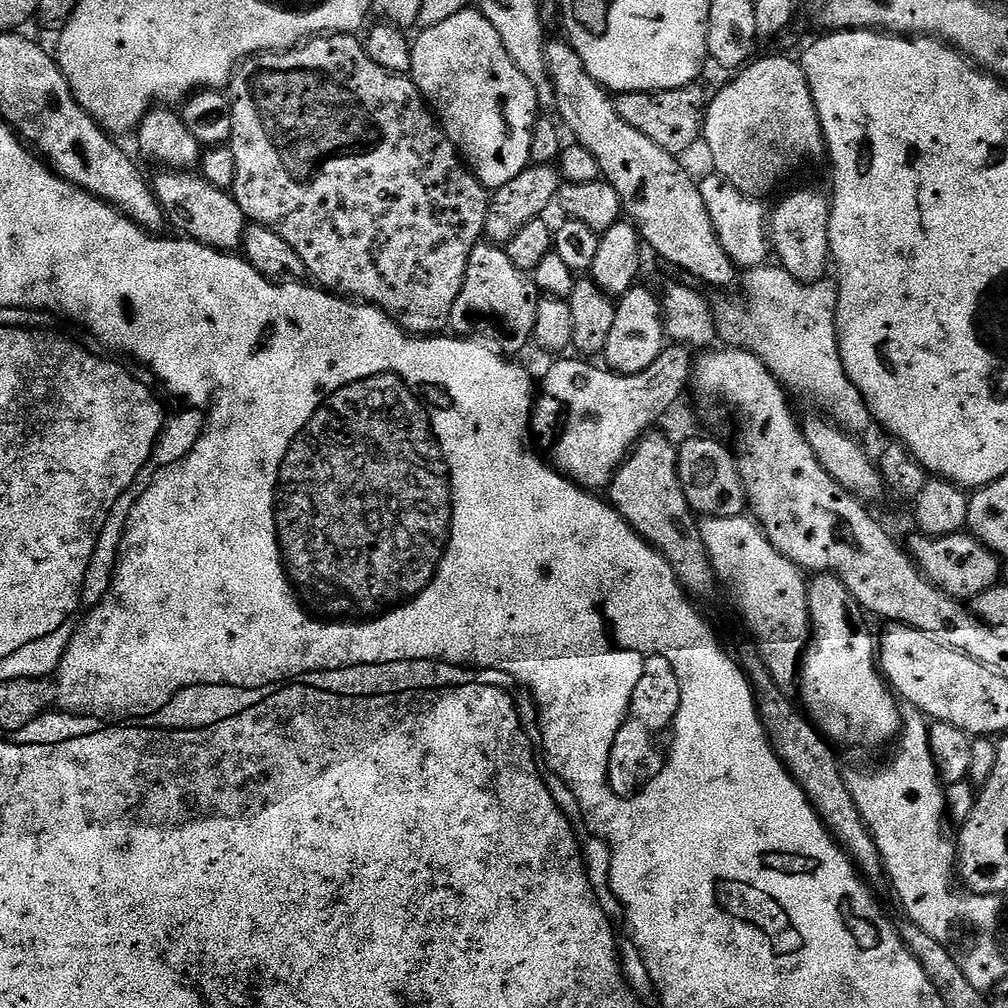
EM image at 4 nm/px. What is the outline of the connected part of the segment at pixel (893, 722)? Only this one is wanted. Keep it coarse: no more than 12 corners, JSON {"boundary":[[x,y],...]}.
{"boundary":[[808,580],[803,707],[837,745],[891,745],[901,705],[869,617]]}

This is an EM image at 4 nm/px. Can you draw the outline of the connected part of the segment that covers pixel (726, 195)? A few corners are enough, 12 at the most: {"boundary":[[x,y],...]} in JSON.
{"boundary":[[723,176],[699,181],[726,254],[741,269],[770,256],[759,199]]}

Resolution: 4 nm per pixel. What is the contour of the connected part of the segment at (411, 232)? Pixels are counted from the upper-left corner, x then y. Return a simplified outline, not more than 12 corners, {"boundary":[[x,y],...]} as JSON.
{"boundary":[[352,34],[230,81],[234,195],[449,327],[489,189]]}

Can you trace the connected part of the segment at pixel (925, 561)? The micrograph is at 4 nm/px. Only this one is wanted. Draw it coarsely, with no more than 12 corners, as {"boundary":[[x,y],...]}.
{"boundary":[[965,530],[909,538],[908,555],[953,600],[1001,583],[1000,559]]}

